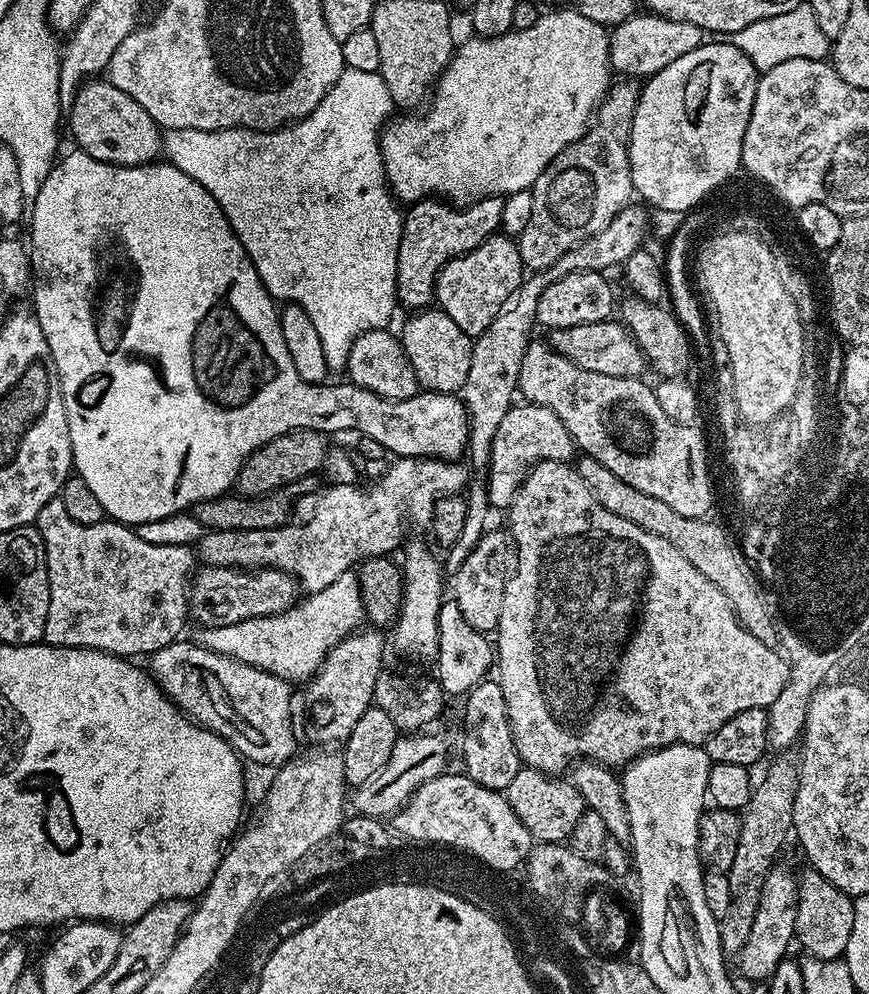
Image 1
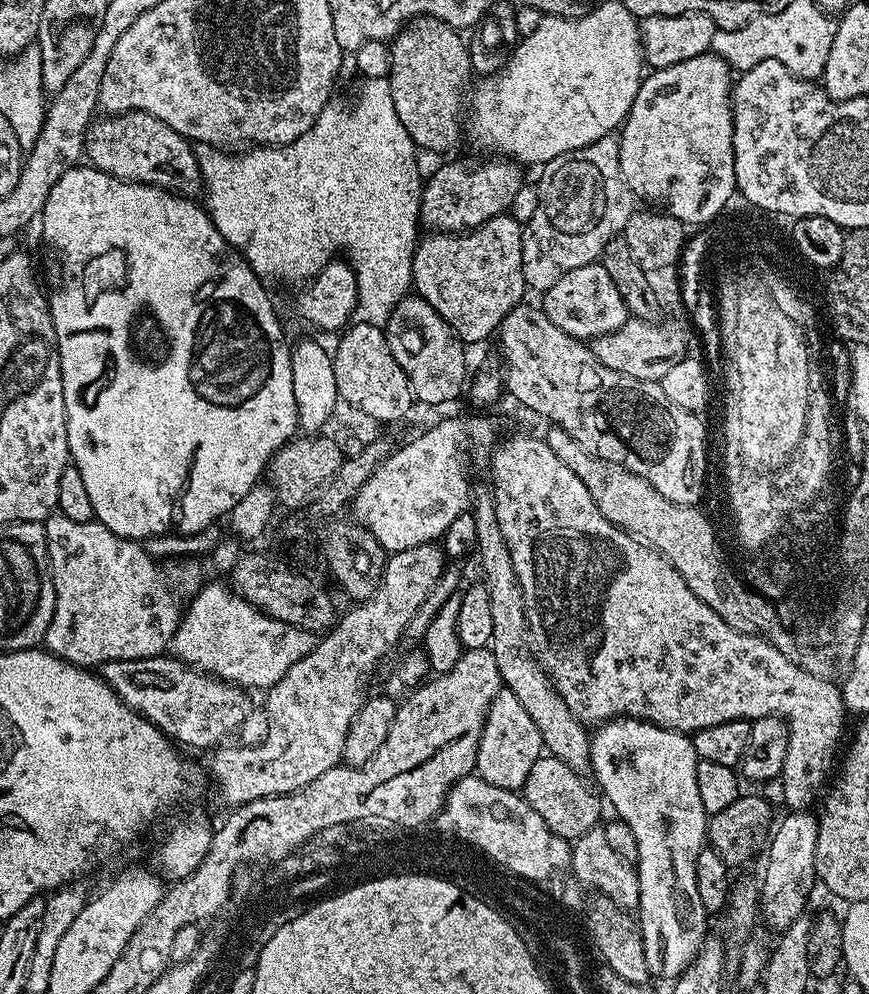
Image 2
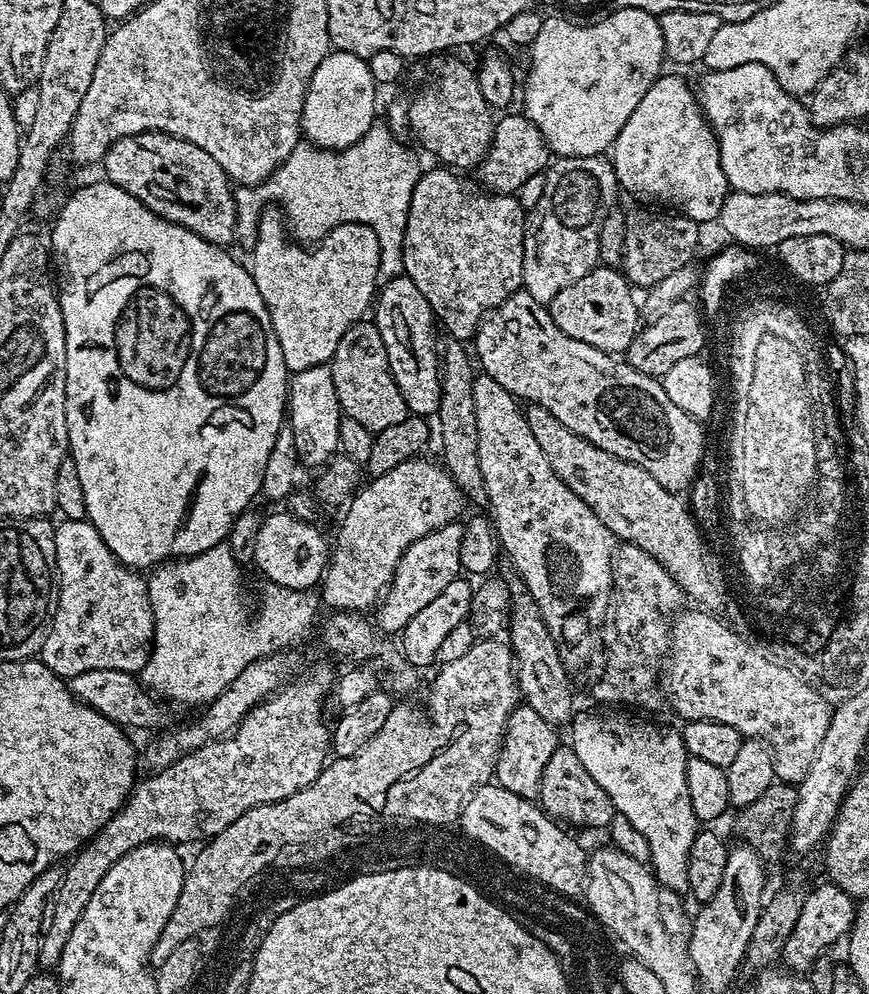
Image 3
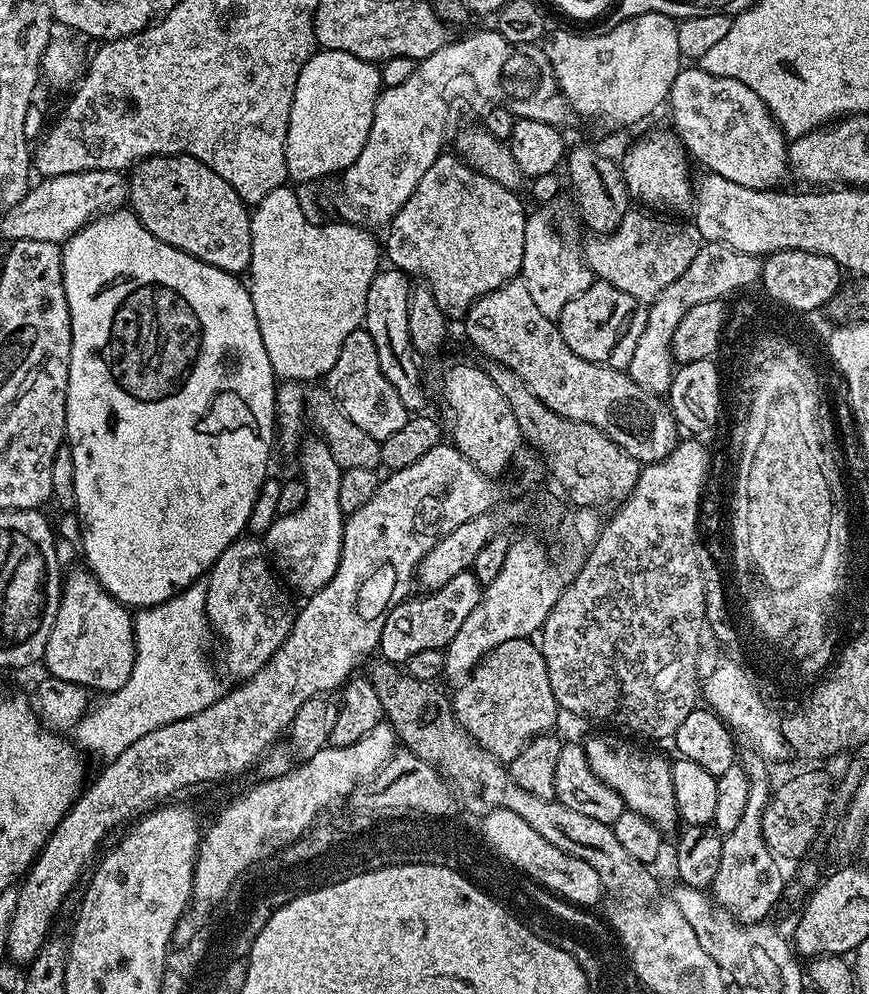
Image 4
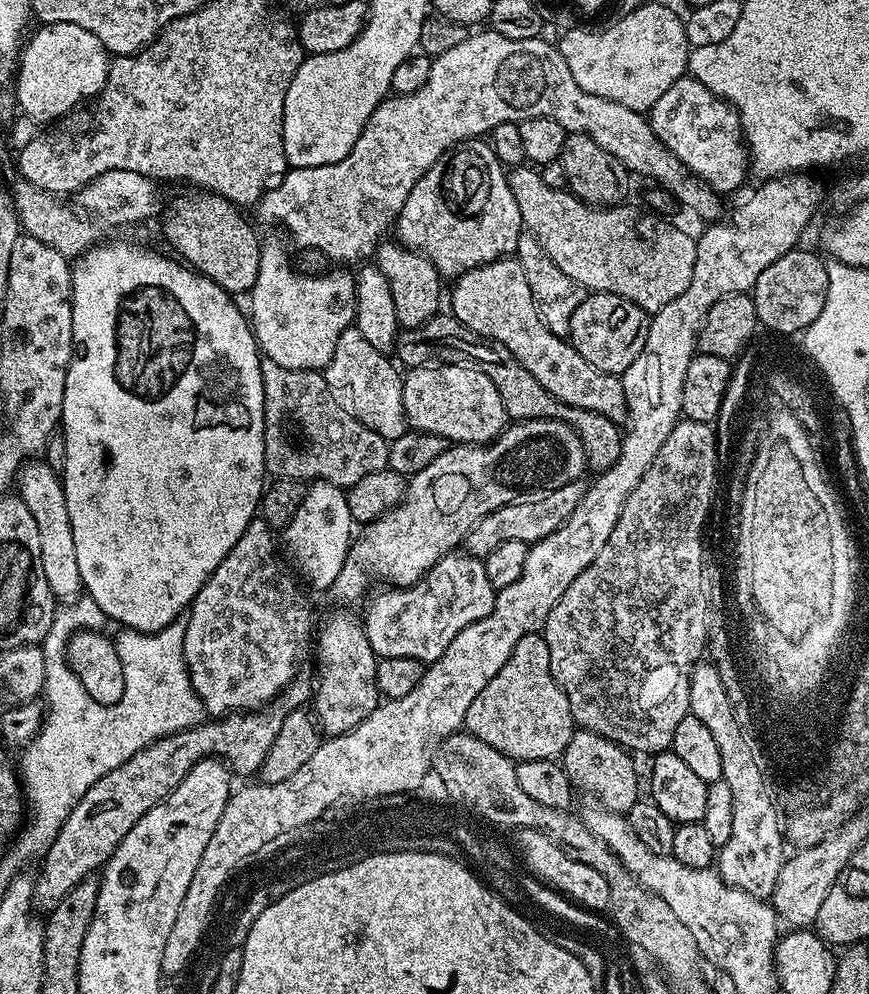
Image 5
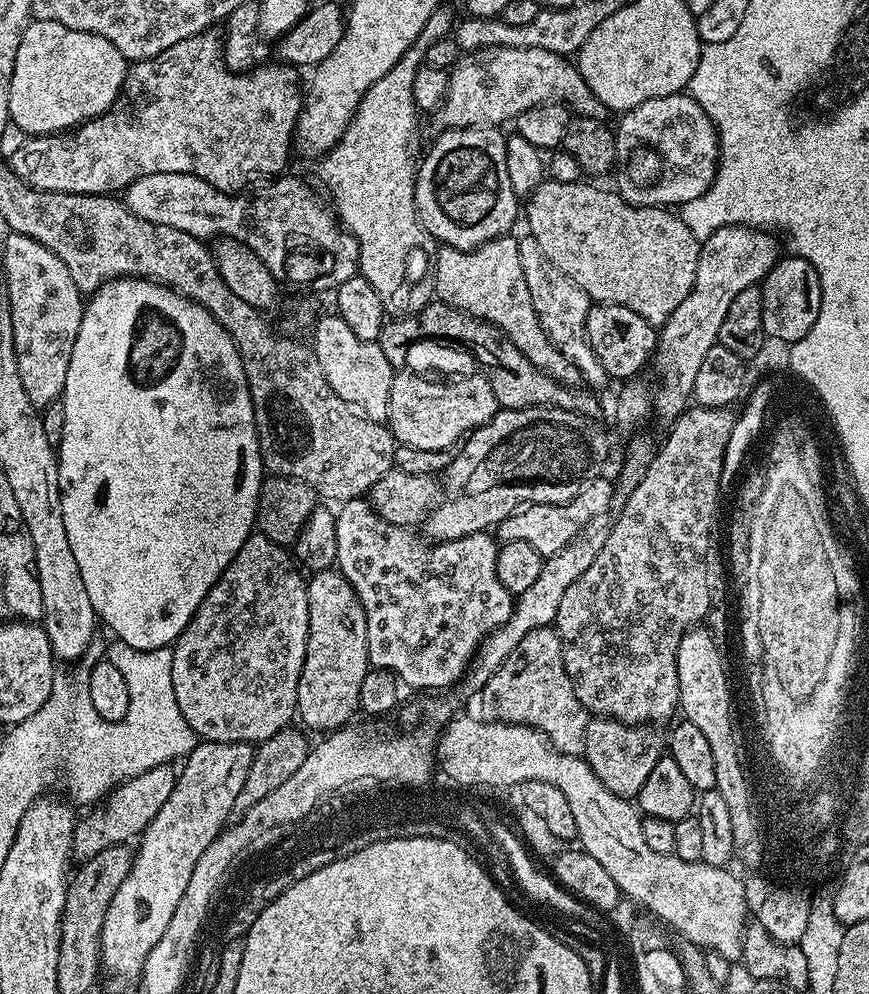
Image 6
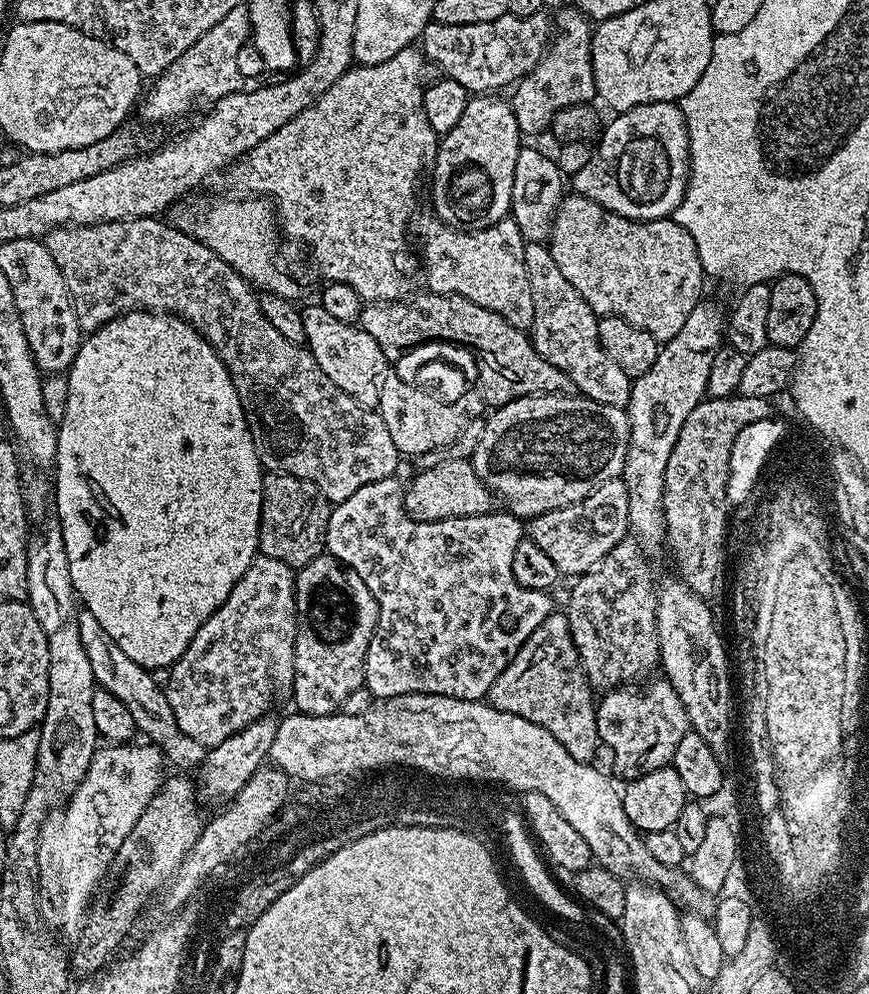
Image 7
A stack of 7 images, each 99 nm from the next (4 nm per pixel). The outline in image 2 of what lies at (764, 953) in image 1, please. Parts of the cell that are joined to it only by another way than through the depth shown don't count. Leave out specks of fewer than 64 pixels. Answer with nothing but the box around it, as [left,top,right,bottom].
[759,810,818,932]

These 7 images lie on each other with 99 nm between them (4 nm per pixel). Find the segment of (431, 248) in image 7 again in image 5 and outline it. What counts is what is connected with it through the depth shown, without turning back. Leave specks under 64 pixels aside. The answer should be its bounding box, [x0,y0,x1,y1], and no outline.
[451,258,628,422]

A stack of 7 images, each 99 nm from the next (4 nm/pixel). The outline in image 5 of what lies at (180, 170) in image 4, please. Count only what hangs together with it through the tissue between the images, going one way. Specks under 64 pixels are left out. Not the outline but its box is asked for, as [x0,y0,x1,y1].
[164,191,262,294]

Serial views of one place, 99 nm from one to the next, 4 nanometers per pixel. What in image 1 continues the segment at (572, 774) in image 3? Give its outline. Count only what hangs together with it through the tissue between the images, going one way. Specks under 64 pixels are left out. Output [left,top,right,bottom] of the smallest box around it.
[506,766,586,844]

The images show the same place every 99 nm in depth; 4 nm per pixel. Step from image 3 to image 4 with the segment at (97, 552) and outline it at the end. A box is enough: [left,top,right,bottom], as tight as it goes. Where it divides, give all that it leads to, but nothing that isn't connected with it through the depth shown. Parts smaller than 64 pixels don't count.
[43,566,136,694]

